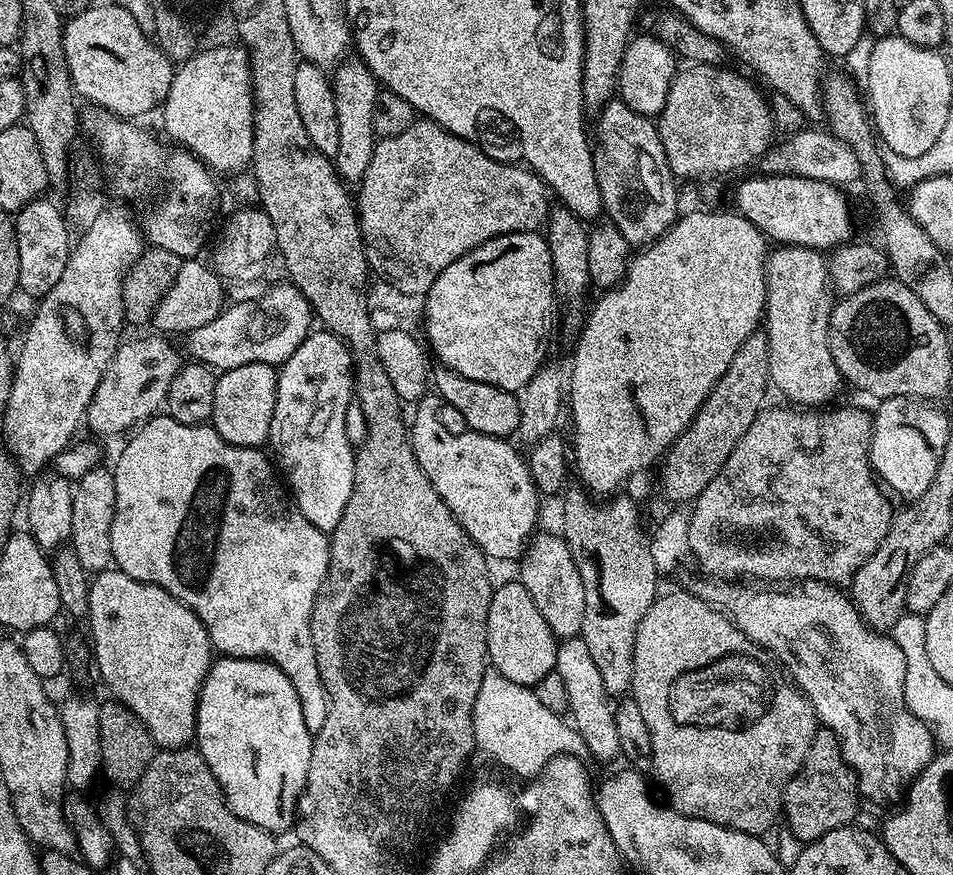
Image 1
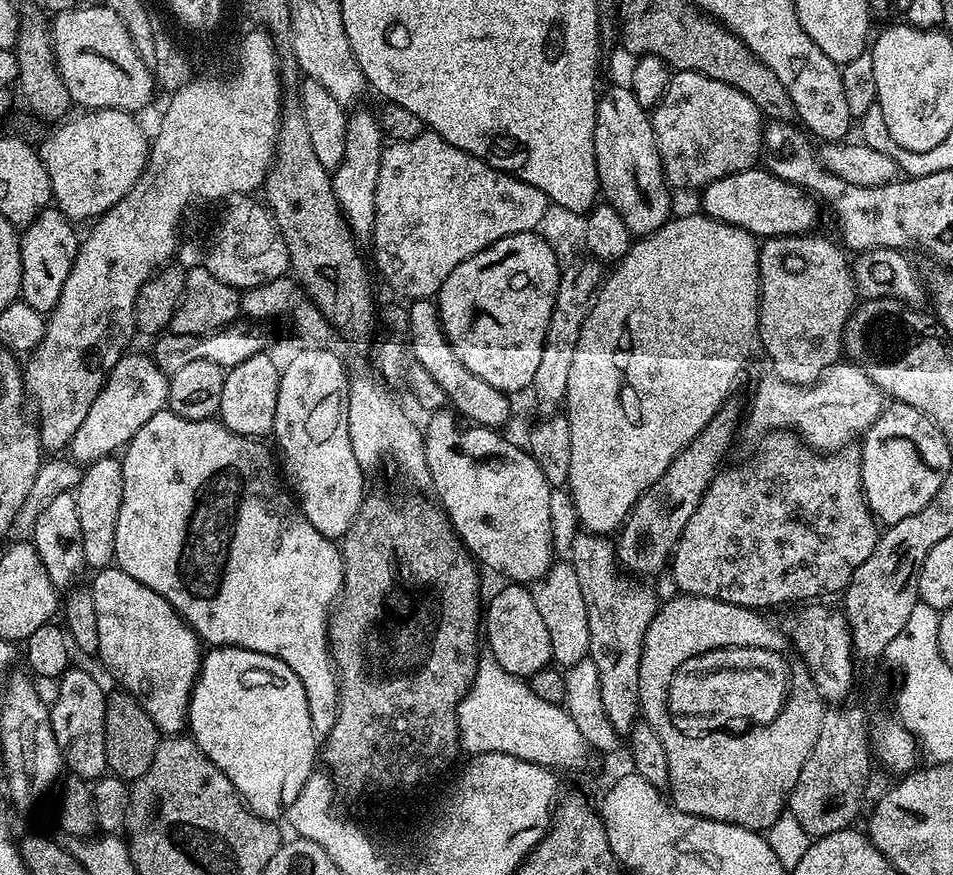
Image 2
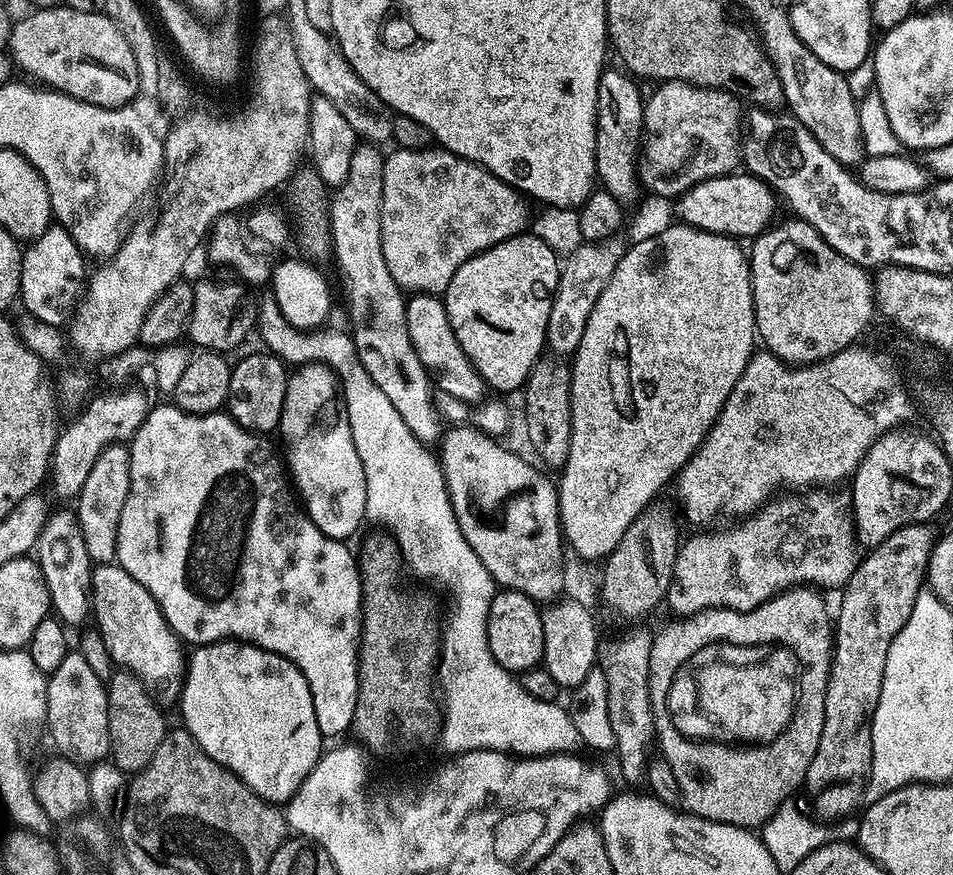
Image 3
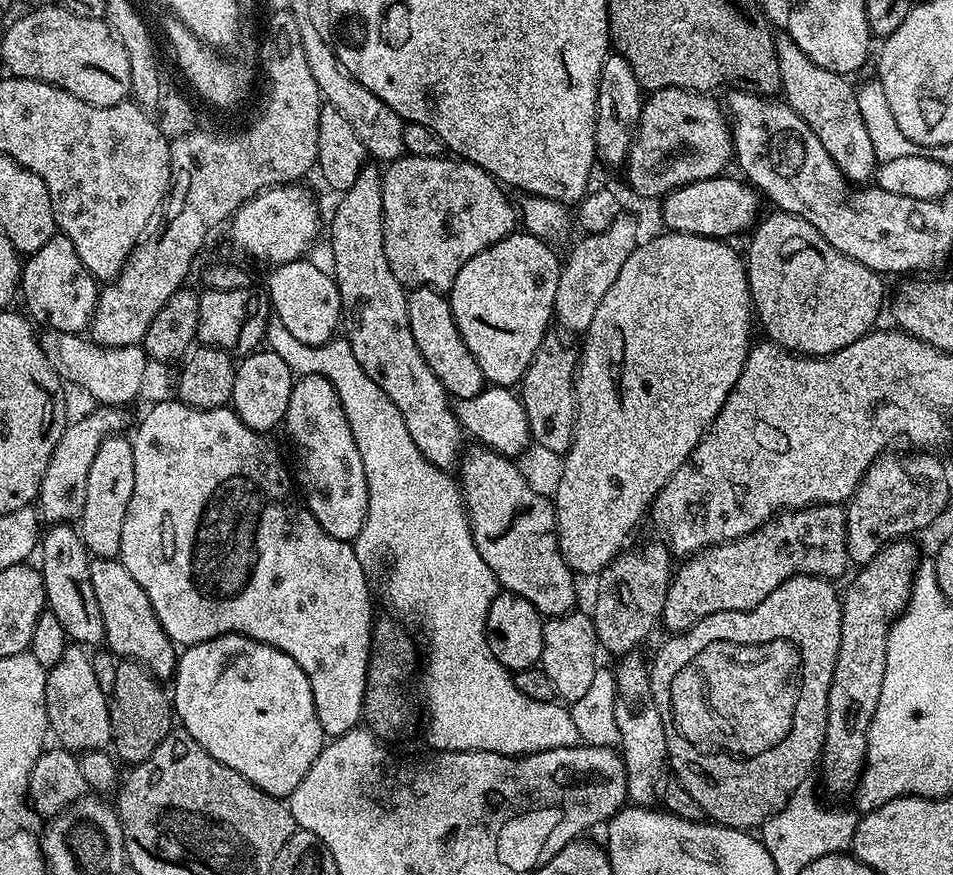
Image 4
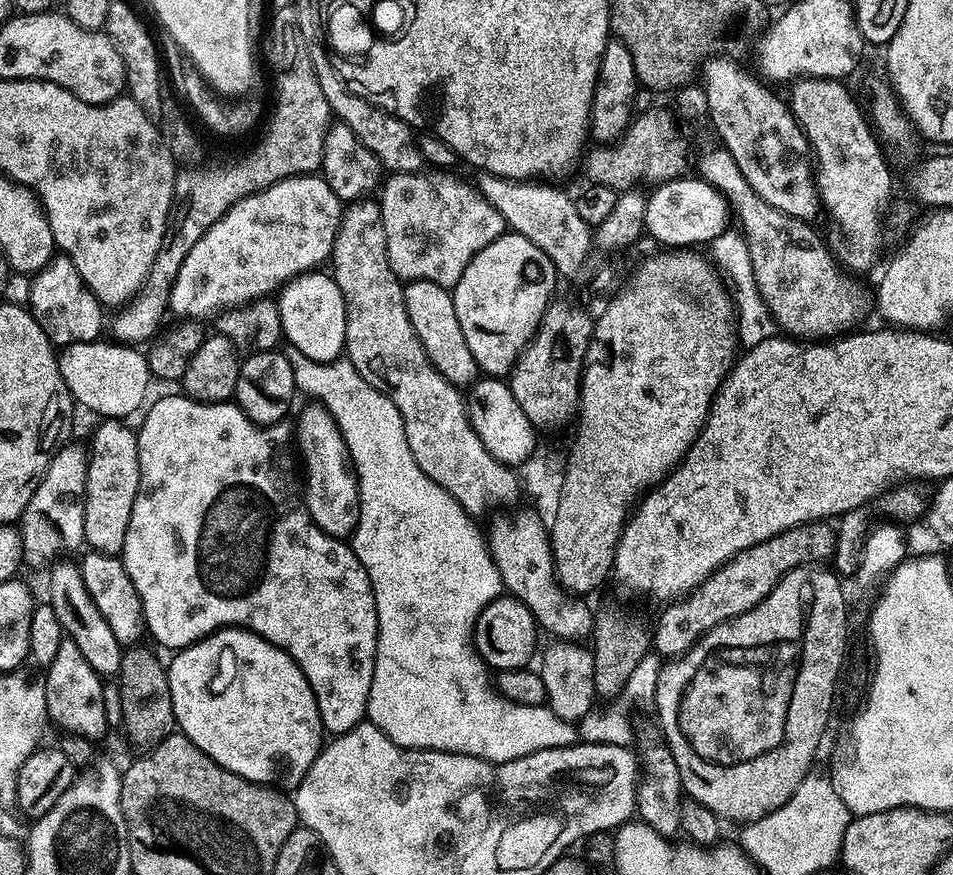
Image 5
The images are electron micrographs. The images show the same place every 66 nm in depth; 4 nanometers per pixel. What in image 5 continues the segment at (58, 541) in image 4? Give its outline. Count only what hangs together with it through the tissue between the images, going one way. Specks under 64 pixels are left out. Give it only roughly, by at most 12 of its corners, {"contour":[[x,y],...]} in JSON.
{"contour":[[79,563],[51,565],[47,603],[65,637],[101,677],[122,645],[102,618]]}

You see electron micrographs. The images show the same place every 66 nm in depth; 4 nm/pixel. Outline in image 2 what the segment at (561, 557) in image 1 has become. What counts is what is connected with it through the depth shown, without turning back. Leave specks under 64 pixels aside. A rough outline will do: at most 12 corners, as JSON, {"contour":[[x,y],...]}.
{"contour":[[553,563],[530,591],[553,661],[571,666],[590,646],[582,586]]}

